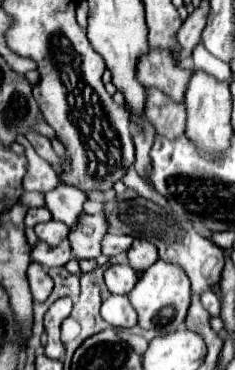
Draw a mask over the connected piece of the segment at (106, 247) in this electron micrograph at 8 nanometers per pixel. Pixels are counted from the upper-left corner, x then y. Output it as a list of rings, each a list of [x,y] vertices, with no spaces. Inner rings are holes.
[[[106,234],[102,240],[102,254],[106,254],[110,258],[120,252],[126,252],[130,248],[132,240],[134,238],[130,238],[128,235]]]

